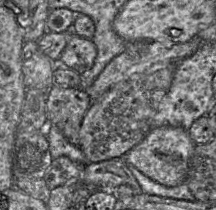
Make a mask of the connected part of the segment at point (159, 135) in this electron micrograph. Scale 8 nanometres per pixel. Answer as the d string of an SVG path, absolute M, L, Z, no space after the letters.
M162 126L151 128L144 139L126 155L125 161L134 165L151 180L173 187L185 182L195 143L187 130L181 127Z

